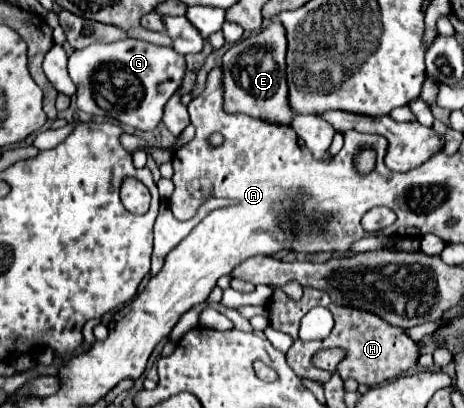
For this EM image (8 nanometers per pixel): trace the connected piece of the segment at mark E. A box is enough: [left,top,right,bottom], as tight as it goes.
[224,21,298,125]

